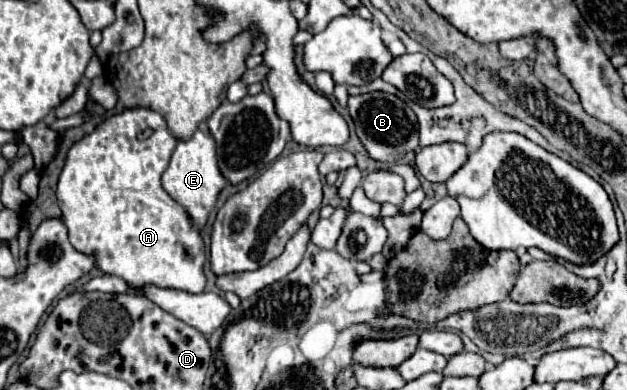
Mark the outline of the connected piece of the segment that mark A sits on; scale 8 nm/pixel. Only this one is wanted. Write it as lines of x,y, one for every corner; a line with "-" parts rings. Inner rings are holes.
136,107
120,115
112,115
98,125
94,133
86,135
68,151
66,165
58,179
56,197
72,247
84,255
96,257
96,267
102,273
118,275
134,287
150,283
156,287
202,293
206,287
202,235
188,211
178,205
160,183
176,141
178,139
170,133
164,117
152,109
-
146,129
152,129
152,135
148,139
138,139
138,133

